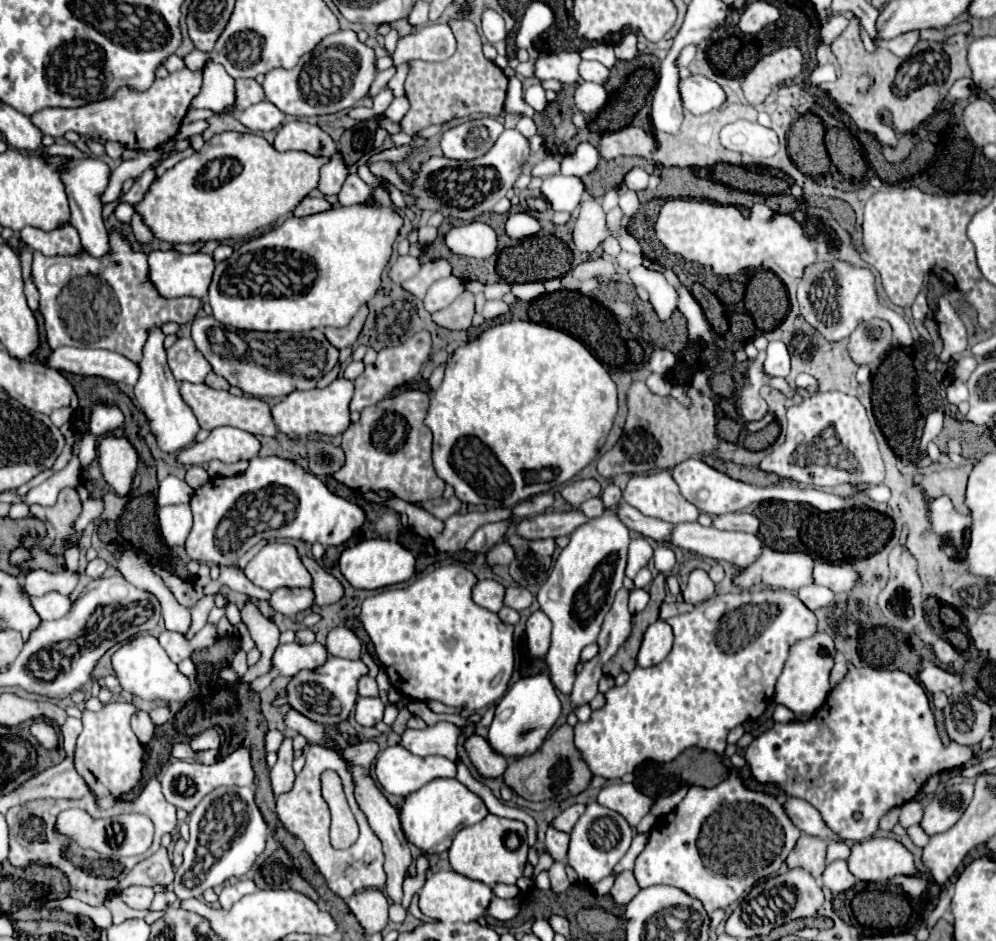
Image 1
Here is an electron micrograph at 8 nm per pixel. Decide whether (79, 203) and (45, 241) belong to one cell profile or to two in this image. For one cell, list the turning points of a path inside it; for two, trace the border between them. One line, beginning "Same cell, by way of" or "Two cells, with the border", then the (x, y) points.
Two cells, with the border (70, 221), (72, 223), (72, 226), (74, 226), (74, 228), (78, 230), (78, 234), (80, 235), (83, 249)

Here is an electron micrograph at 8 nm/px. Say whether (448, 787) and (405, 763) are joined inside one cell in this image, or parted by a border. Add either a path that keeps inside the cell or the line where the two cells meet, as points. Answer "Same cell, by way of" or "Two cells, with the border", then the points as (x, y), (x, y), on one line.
Two cells, with the border (401, 800), (408, 796), (408, 794), (420, 790), (424, 784), (428, 784), (428, 782), (436, 778), (456, 777)

